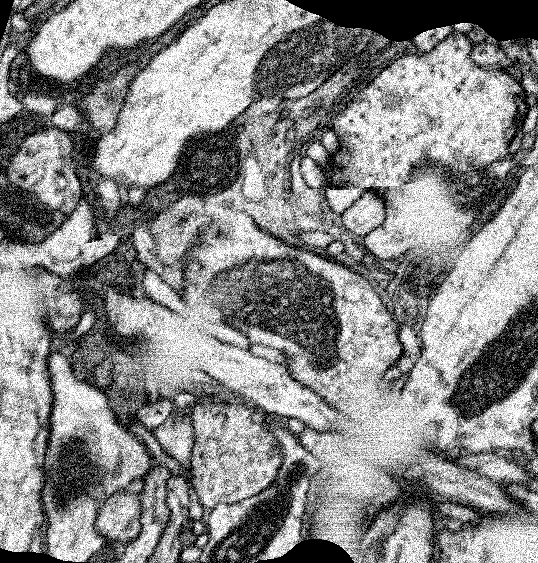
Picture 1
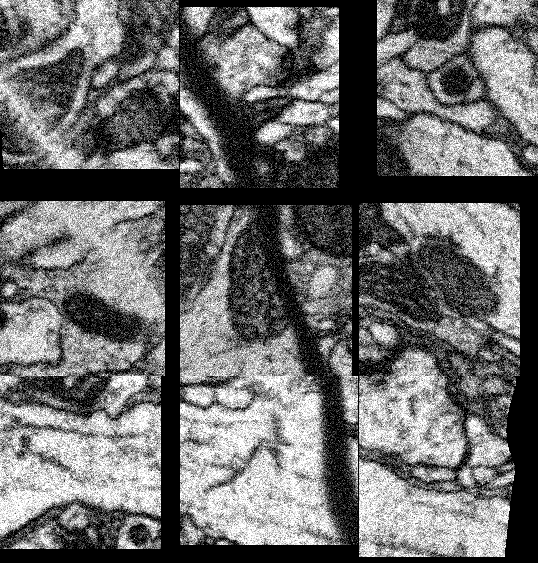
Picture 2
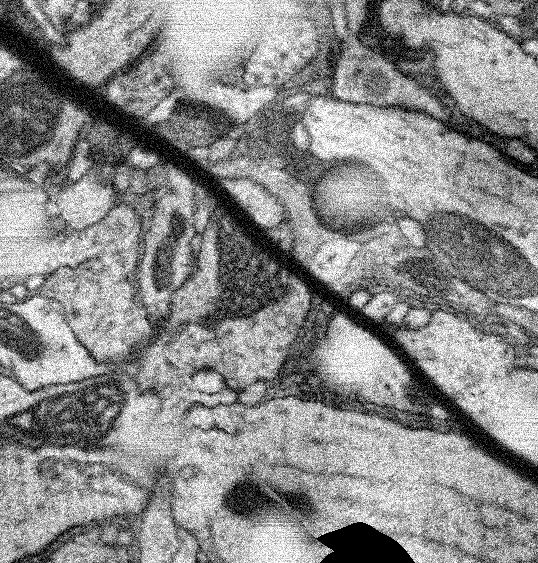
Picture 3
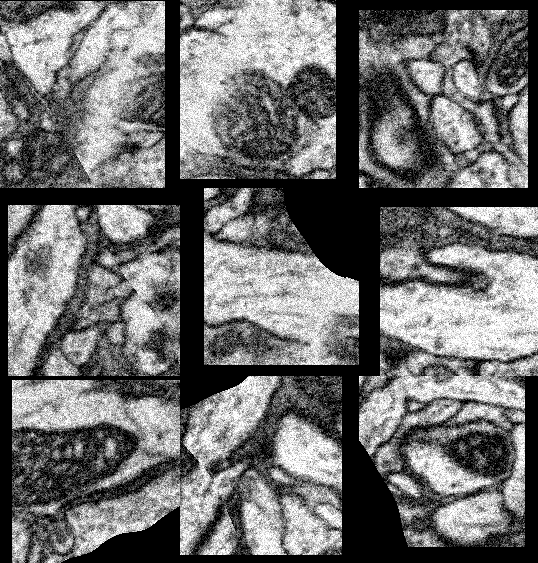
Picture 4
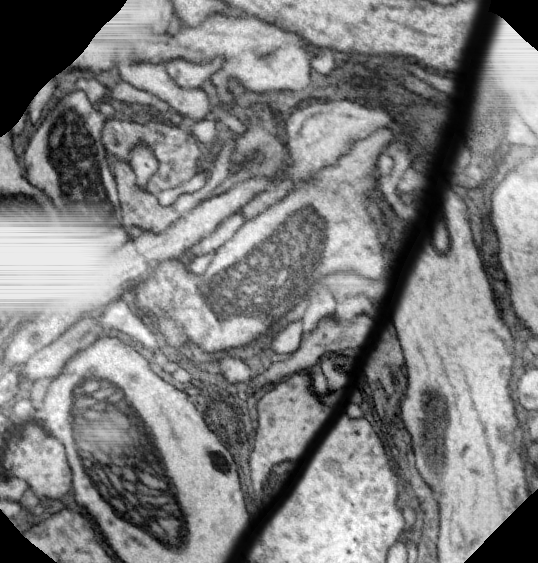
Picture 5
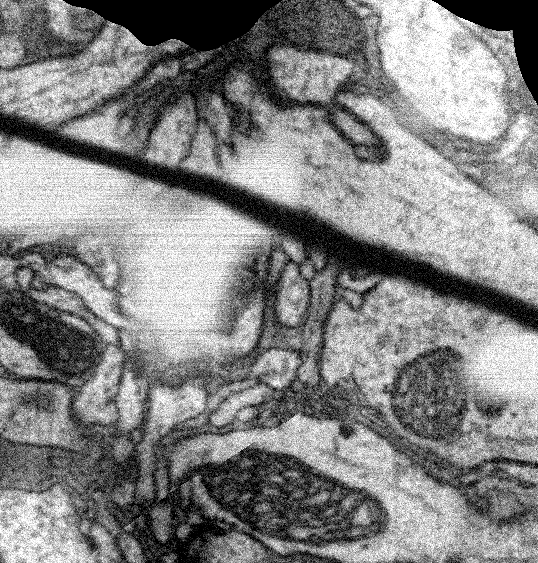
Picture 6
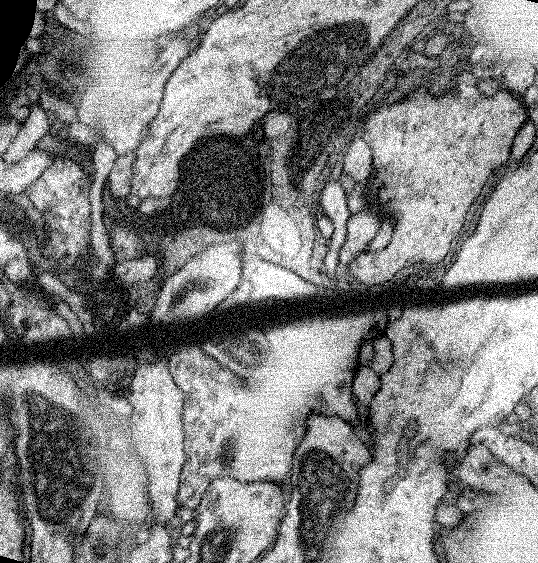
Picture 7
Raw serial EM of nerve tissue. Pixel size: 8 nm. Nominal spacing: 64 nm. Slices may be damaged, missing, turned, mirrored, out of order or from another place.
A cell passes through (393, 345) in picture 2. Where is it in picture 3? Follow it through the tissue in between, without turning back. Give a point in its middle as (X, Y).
(417, 316)

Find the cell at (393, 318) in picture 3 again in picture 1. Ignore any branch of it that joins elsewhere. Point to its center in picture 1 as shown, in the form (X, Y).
(330, 141)

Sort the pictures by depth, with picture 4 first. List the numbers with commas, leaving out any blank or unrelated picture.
4, 6, 5, 1, 3, 7, 2

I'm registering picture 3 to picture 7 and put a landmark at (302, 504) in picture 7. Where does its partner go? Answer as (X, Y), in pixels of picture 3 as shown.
(70, 395)

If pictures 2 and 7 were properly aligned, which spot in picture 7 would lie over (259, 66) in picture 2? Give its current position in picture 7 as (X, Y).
(68, 190)

